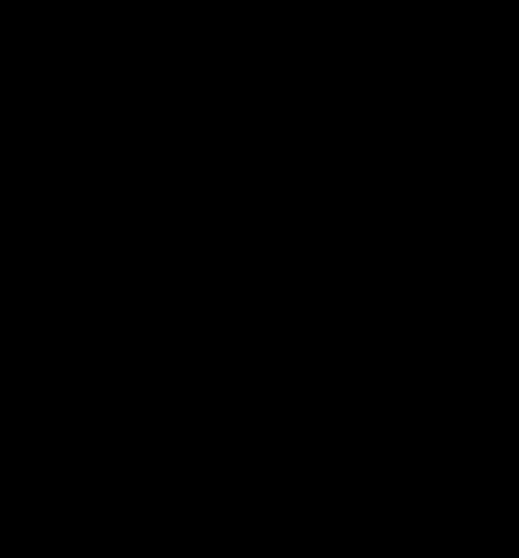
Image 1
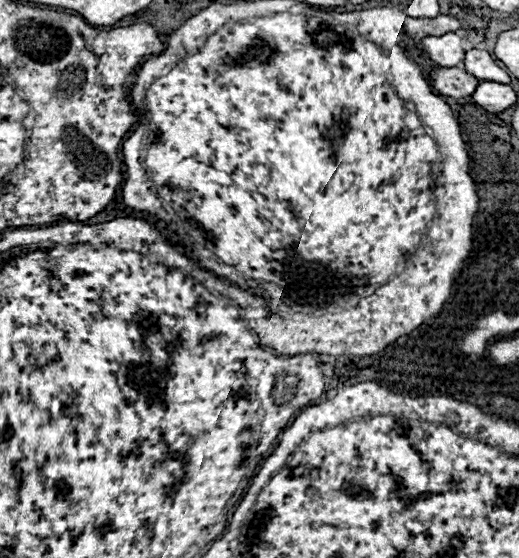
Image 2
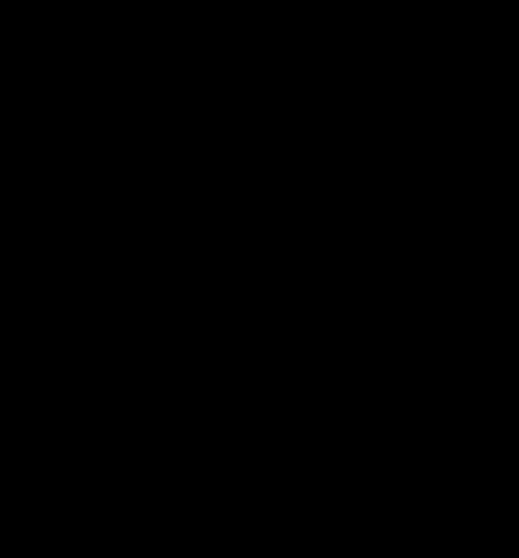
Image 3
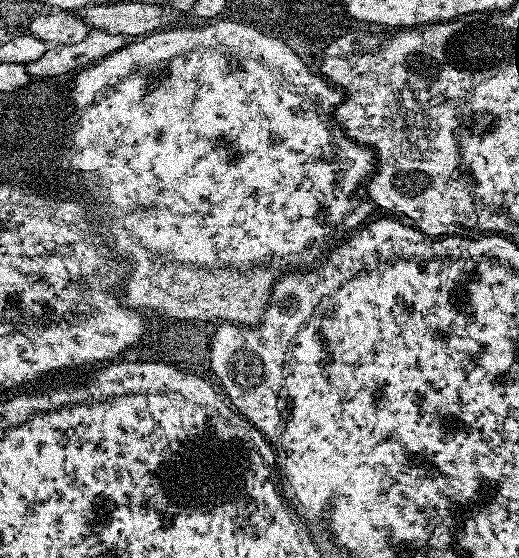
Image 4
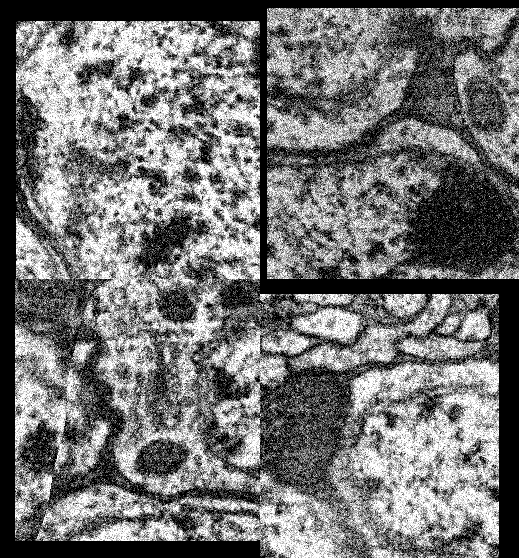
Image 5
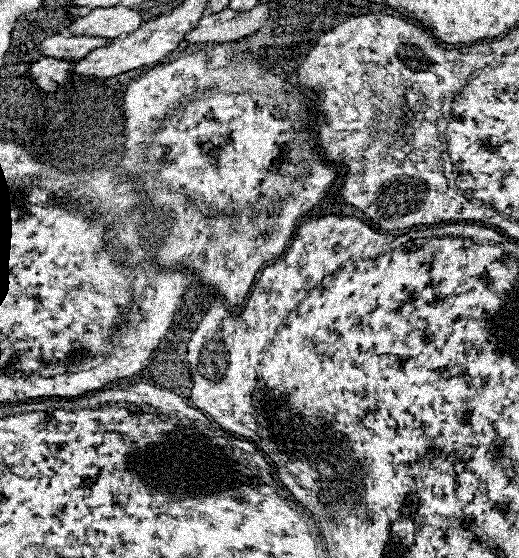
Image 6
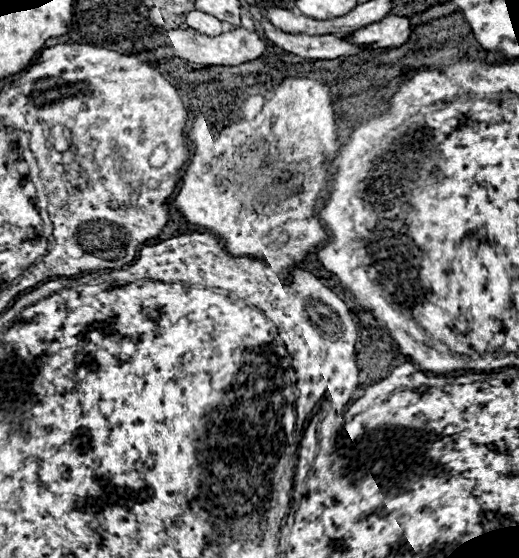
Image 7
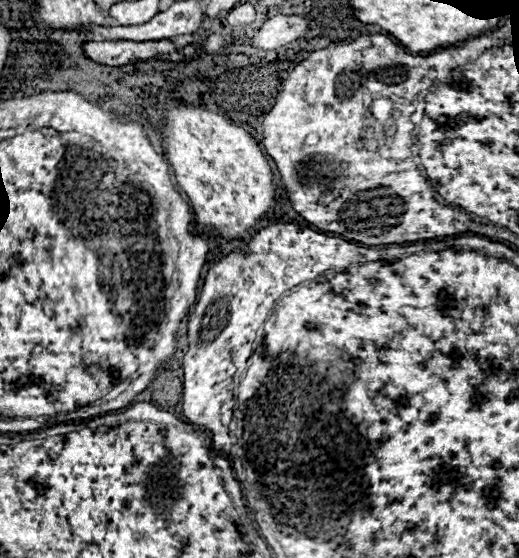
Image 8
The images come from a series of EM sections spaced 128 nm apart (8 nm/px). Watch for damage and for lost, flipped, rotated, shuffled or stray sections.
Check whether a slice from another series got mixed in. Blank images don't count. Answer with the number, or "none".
none

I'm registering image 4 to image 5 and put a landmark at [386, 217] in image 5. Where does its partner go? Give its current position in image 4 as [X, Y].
[143, 463]

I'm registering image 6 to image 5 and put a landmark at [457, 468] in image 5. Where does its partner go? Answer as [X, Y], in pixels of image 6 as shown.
[230, 146]

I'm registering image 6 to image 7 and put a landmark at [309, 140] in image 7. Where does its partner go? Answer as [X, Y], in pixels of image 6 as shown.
[174, 139]

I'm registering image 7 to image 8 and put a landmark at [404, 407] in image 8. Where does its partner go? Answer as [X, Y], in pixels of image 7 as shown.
[146, 430]

